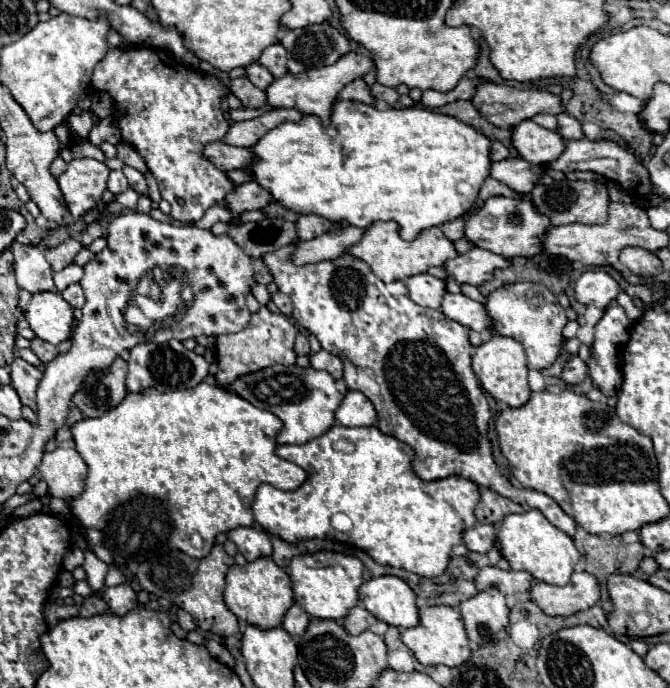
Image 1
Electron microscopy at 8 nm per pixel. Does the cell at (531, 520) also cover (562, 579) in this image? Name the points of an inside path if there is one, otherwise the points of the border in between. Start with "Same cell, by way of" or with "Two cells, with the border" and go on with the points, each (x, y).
Same cell, by way of (546, 542)

